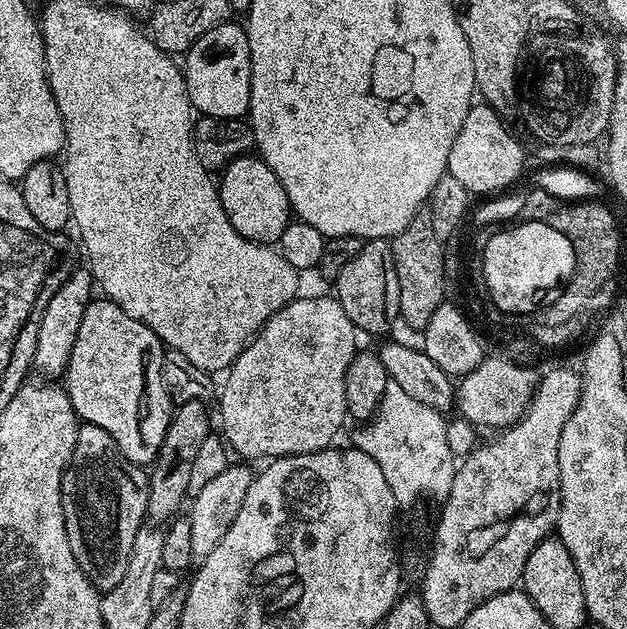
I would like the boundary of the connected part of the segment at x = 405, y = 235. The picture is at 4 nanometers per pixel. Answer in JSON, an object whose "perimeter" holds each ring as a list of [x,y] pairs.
{"perimeter":[[[425,205],[413,217],[413,221],[409,221],[409,225],[405,225],[405,229],[401,229],[401,233],[395,236],[391,243],[391,252],[393,253],[393,261],[397,269],[397,289],[399,290],[399,318],[409,321],[409,325],[413,325],[413,329],[423,329],[429,325],[429,317],[433,317],[433,313],[437,313],[437,309],[445,302],[444,279],[446,271],[443,268],[445,249],[444,244],[437,237],[437,233],[433,233],[433,217],[431,215],[430,206]]]}

